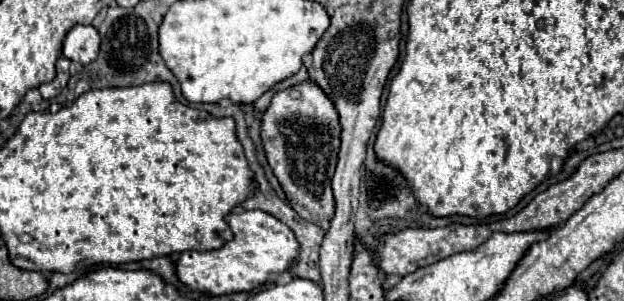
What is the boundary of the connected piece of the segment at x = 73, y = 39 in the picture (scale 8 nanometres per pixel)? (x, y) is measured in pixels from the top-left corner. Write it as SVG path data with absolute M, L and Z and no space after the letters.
M91 24L73 26L63 40L63 56L83 66L91 64L99 54L99 32Z

